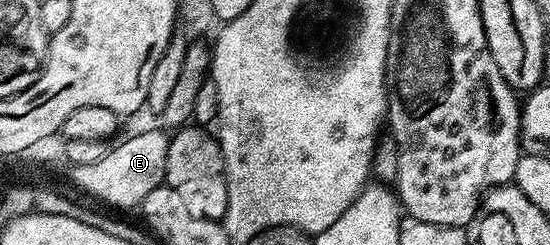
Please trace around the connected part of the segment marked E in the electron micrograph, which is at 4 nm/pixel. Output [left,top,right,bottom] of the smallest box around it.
[72,128,170,209]

